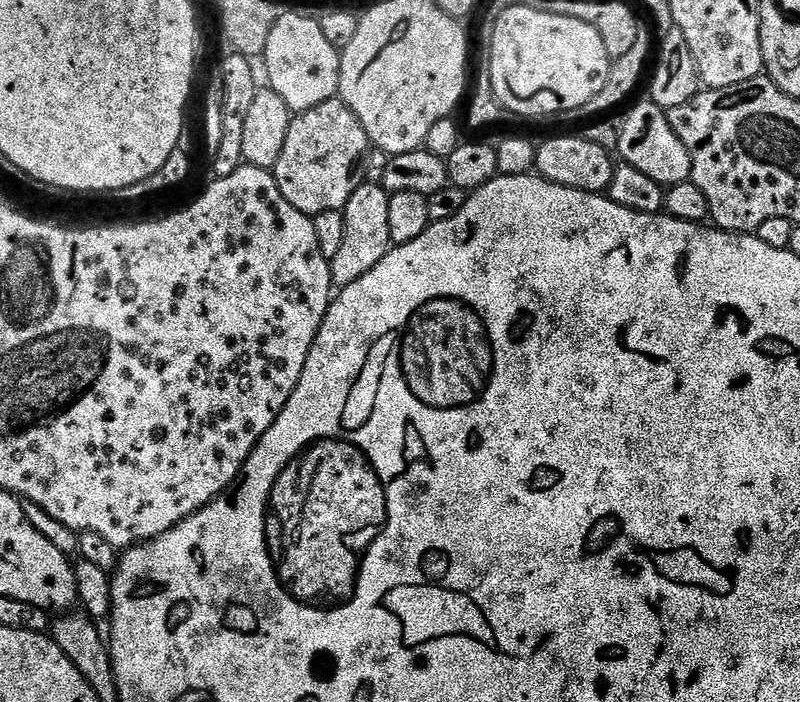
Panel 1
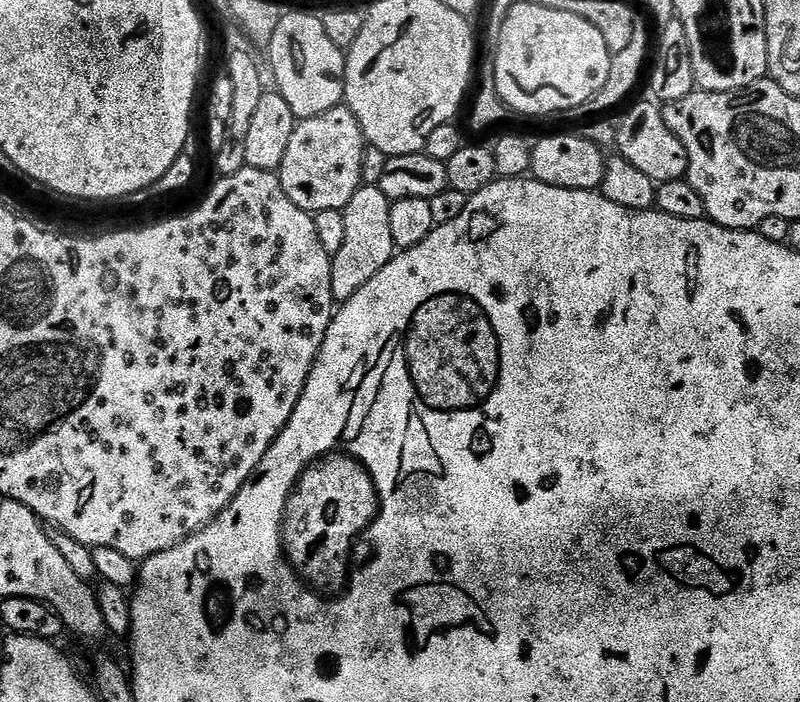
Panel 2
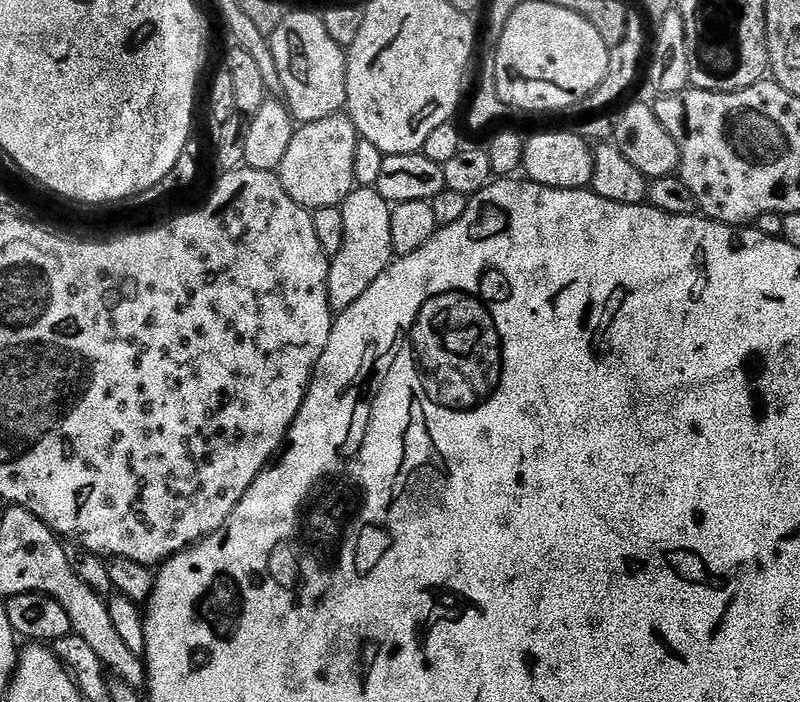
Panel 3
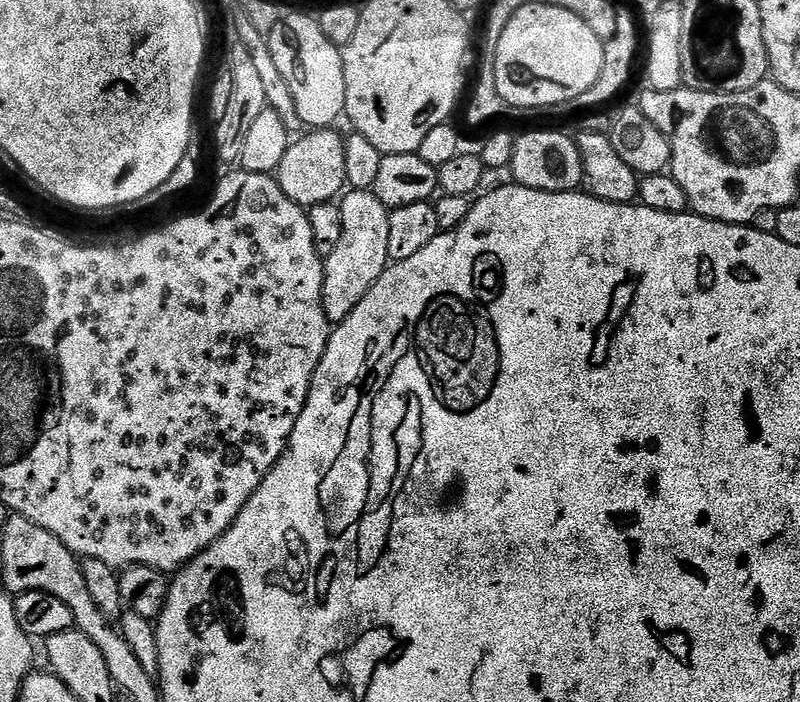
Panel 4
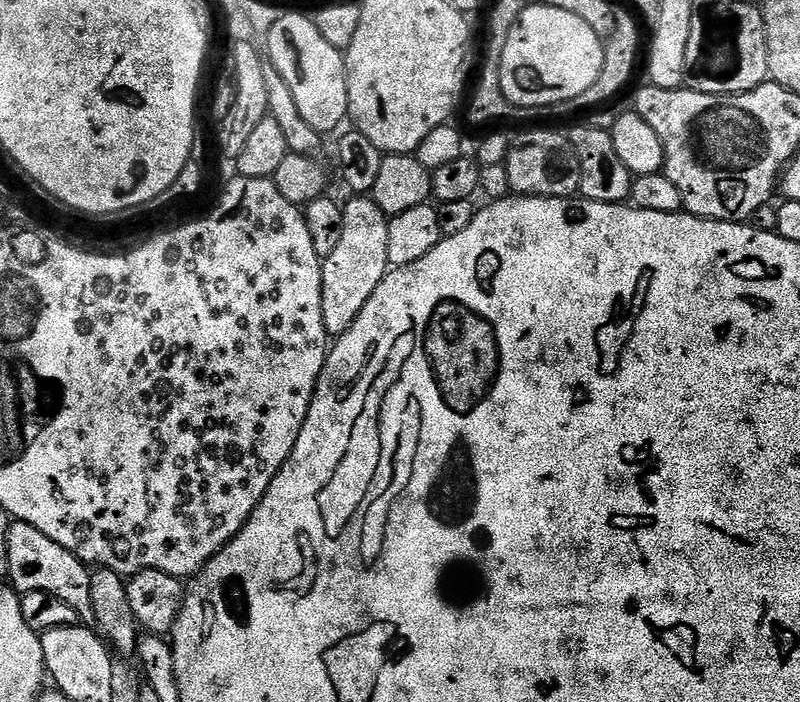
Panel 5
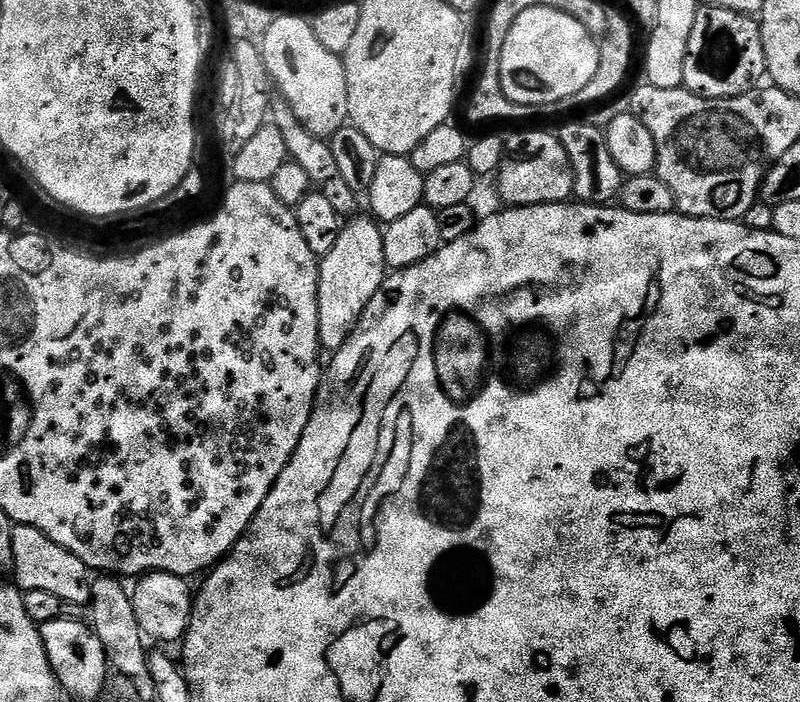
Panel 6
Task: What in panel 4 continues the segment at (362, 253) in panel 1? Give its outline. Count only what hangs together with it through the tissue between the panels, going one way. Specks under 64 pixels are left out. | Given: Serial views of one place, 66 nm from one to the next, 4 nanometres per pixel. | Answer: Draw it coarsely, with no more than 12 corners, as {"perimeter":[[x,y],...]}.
{"perimeter":[[345,191],[342,239],[324,260],[332,326],[390,263],[389,208]]}

